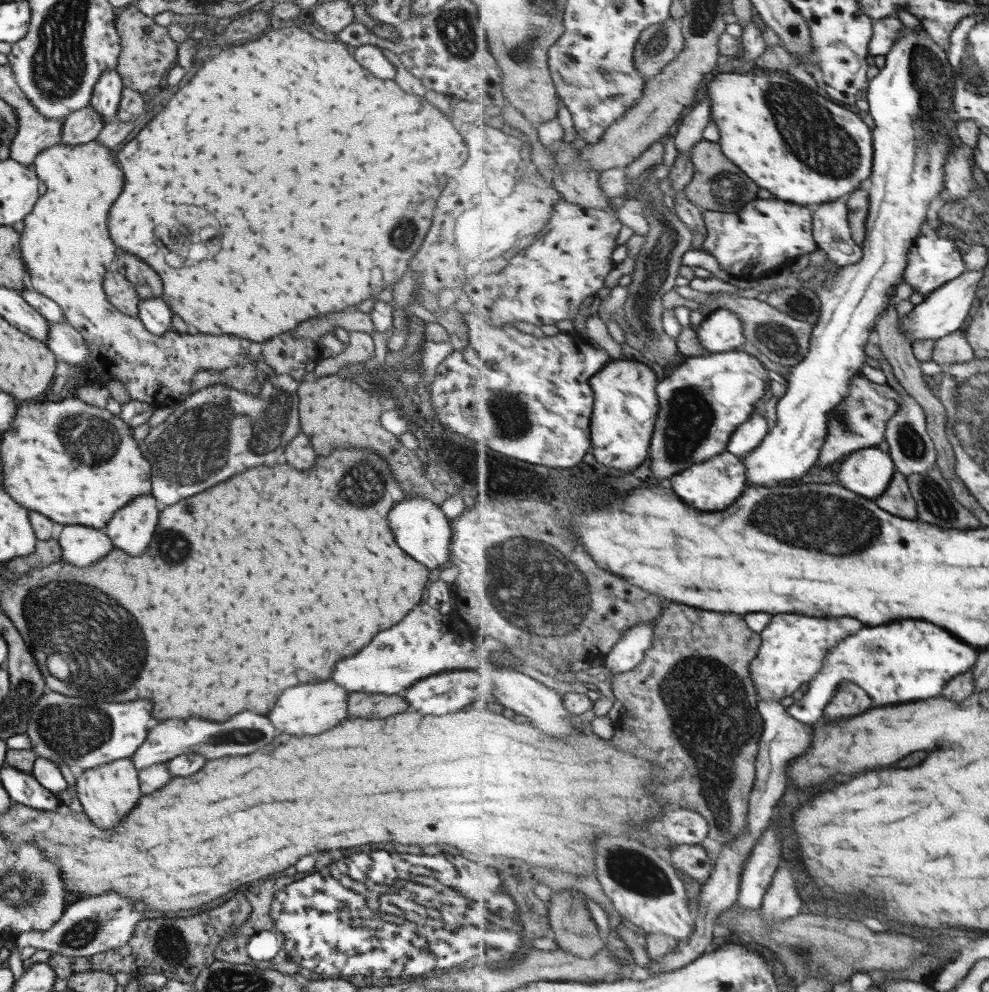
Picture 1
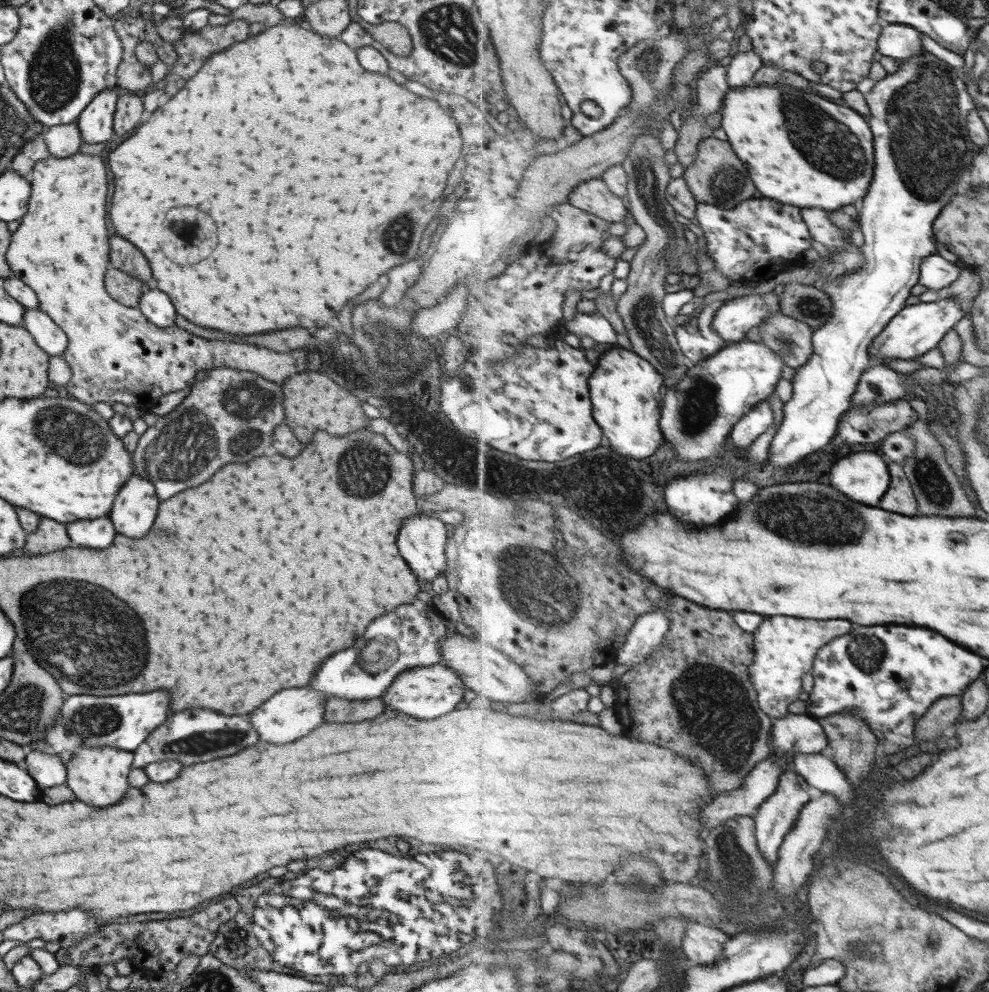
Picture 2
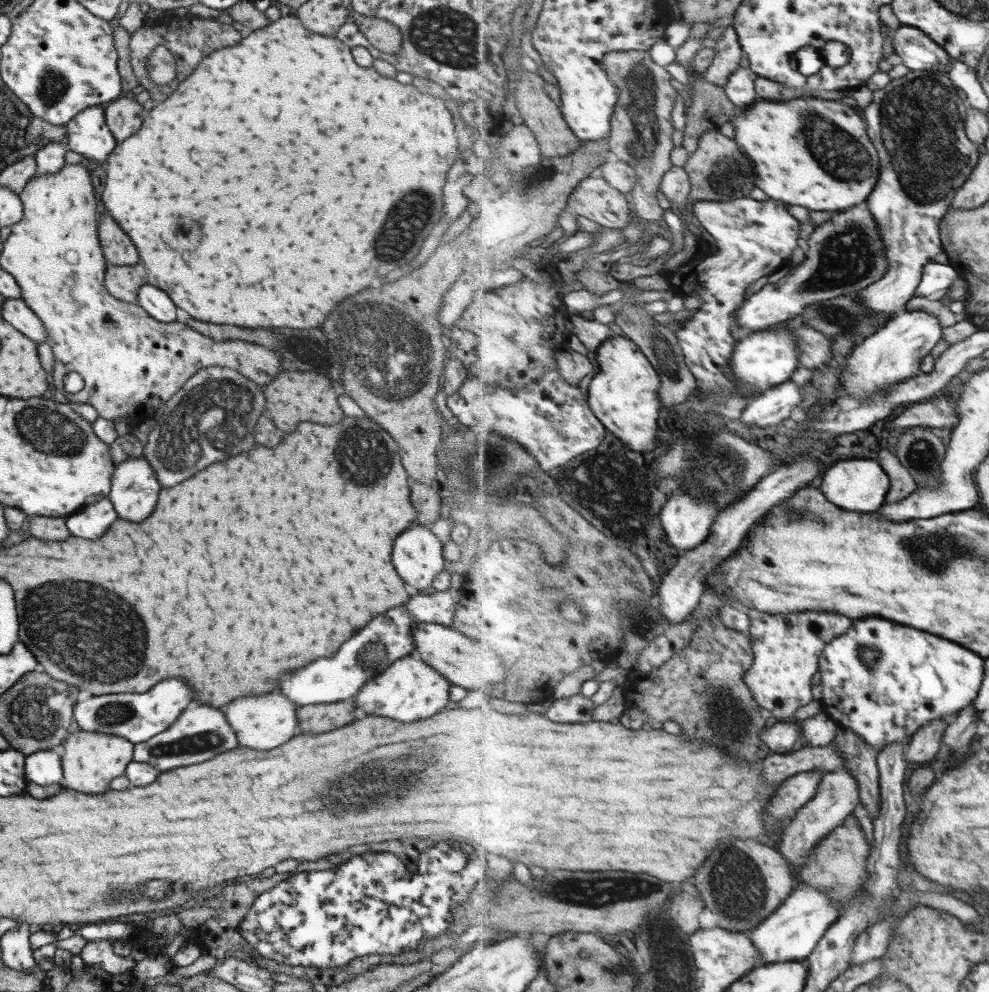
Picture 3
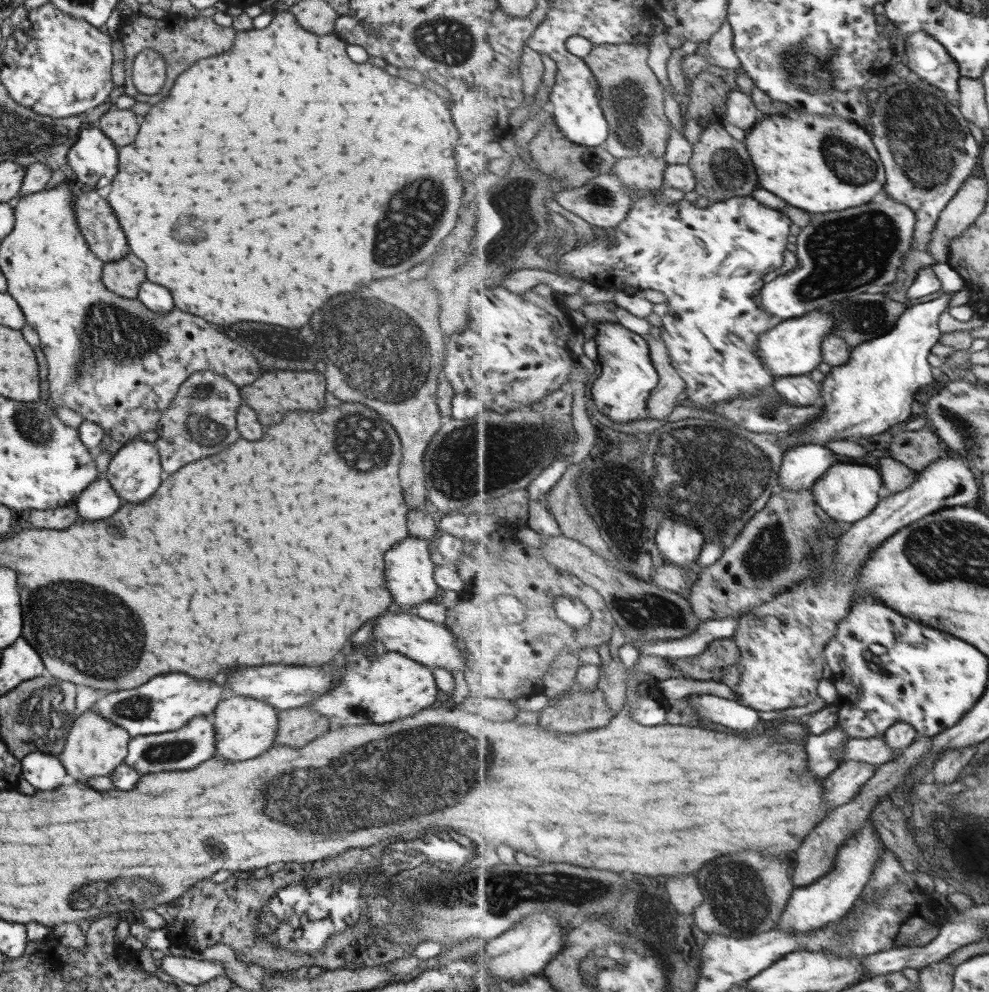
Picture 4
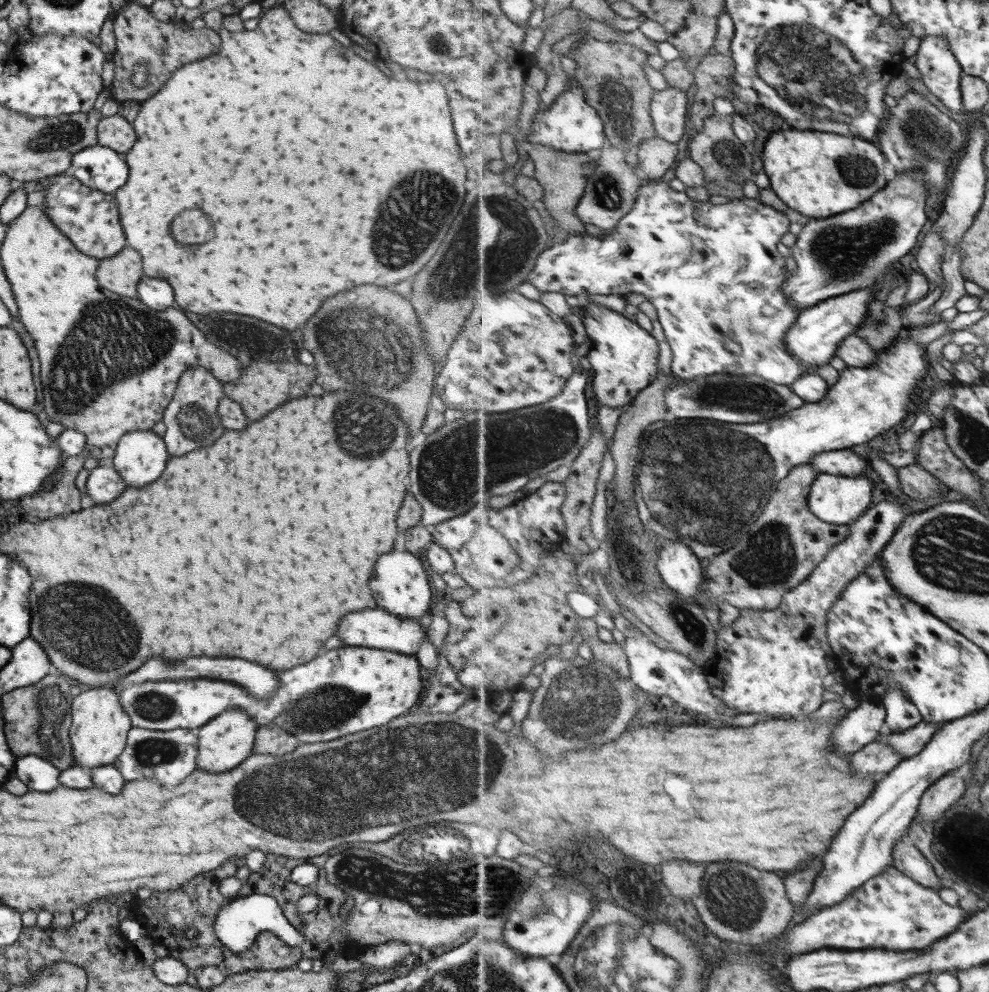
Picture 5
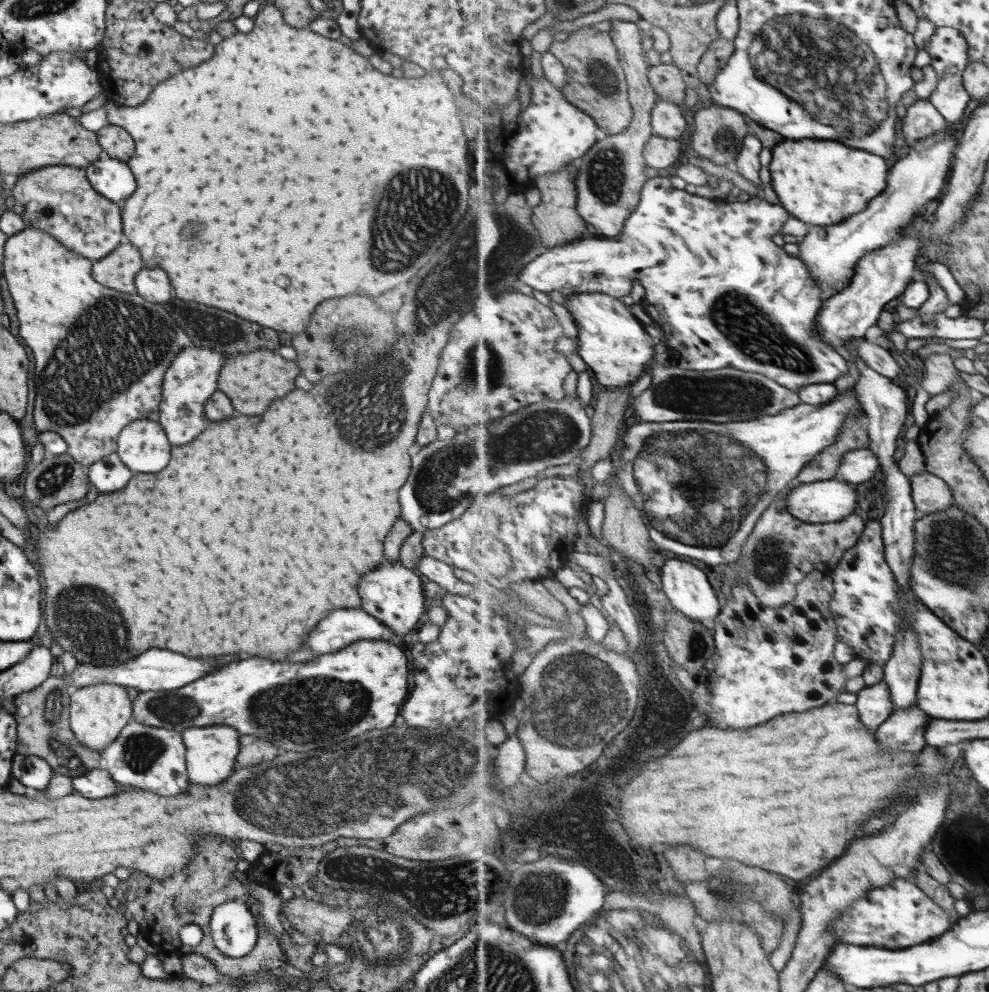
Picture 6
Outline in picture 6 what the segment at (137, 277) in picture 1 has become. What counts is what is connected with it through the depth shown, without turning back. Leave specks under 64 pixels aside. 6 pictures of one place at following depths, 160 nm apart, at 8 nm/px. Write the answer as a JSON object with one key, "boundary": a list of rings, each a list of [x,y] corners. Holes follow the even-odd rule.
{"boundary":[[[48,165],[29,170],[19,176],[11,196],[24,205],[22,217],[26,225],[43,230],[68,250],[93,262],[108,256],[124,242],[120,208],[93,189],[85,169]]]}

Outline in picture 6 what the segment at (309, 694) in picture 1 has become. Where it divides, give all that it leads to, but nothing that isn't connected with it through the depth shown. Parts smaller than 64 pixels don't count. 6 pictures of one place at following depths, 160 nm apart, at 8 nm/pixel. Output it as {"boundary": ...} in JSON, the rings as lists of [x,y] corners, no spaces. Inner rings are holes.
{"boundary":[[[233,726],[192,727],[181,731],[185,742],[186,768],[191,784],[216,786],[233,773],[235,758],[239,751],[238,731]]]}

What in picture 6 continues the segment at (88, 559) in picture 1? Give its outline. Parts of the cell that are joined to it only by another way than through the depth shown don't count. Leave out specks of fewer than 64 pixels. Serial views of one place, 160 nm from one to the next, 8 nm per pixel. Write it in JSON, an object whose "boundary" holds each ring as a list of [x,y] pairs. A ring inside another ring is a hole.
{"boundary":[[[117,453],[102,457],[87,470],[89,481],[102,493],[111,493],[124,488],[133,475]]]}

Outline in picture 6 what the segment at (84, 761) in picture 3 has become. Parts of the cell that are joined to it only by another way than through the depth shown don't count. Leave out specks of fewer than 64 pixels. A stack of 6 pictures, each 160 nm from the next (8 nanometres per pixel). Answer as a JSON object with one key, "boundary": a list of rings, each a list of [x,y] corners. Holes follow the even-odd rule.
{"boundary":[[[98,683],[71,690],[69,696],[70,728],[75,737],[88,749],[98,751],[112,744],[121,730],[133,720],[132,696],[125,686]]]}

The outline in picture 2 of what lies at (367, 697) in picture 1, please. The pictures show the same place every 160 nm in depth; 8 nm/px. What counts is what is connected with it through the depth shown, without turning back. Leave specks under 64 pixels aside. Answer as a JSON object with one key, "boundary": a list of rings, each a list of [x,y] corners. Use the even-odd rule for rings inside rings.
{"boundary":[[[328,697],[325,705],[324,720],[328,722],[362,722],[376,718],[386,709],[382,698],[350,701],[344,698]]]}

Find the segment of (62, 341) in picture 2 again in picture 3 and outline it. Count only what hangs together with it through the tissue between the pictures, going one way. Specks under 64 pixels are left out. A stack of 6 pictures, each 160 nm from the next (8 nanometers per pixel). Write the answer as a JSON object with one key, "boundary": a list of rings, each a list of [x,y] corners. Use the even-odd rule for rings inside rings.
{"boundary":[[[5,298],[1,318],[36,344],[38,342],[46,342],[46,330],[42,326],[42,322],[21,298]]]}

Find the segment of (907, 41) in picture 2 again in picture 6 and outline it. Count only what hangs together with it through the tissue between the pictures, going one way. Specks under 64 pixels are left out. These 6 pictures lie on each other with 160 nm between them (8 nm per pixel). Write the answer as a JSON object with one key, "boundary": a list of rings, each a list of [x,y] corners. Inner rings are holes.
{"boundary":[[[954,27],[938,28],[932,36],[930,46],[927,48],[930,52],[939,80],[935,92],[932,94],[930,101],[946,116],[950,124],[957,123],[964,118],[973,96],[966,90],[965,72],[971,63],[970,43],[966,35]]]}

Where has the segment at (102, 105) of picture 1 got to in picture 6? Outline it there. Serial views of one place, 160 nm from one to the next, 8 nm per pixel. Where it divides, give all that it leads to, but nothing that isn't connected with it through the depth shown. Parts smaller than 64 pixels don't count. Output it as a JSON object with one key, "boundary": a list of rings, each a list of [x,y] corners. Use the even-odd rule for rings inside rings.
{"boundary":[[[99,158],[91,162],[85,171],[86,178],[93,189],[116,204],[130,198],[136,190],[136,182],[134,182],[134,176],[132,176],[128,164],[117,158]]]}

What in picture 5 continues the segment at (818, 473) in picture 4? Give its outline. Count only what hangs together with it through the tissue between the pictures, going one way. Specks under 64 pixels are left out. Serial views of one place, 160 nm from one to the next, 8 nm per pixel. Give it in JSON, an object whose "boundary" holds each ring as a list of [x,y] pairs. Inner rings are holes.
{"boundary":[[[852,449],[832,450],[823,452],[811,463],[819,470],[820,474],[844,474],[846,476],[862,476],[868,472],[867,457],[862,457]]]}

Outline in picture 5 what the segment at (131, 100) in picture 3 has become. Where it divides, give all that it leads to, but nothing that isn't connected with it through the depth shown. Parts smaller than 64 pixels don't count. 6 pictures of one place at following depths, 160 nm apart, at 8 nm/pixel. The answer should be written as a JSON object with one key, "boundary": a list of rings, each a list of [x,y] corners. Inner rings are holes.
{"boundary":[[[118,114],[102,117],[97,126],[97,145],[109,147],[122,156],[136,140],[134,132],[131,123]]]}

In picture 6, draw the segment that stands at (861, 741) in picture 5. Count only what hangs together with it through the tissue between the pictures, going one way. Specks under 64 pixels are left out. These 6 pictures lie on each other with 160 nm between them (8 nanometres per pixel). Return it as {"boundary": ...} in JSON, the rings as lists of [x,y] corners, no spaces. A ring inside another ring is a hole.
{"boundary":[[[884,678],[879,683],[866,687],[858,694],[859,700],[856,705],[868,728],[878,730],[895,711],[890,689],[890,683]]]}

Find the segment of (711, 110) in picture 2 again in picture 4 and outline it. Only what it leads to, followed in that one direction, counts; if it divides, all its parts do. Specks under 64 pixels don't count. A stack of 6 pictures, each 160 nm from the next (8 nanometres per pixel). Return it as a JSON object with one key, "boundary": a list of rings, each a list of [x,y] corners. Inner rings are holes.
{"boundary":[[[730,22],[726,24],[709,41],[709,50],[716,64],[723,68],[740,69],[742,61],[735,47],[735,30]]]}

